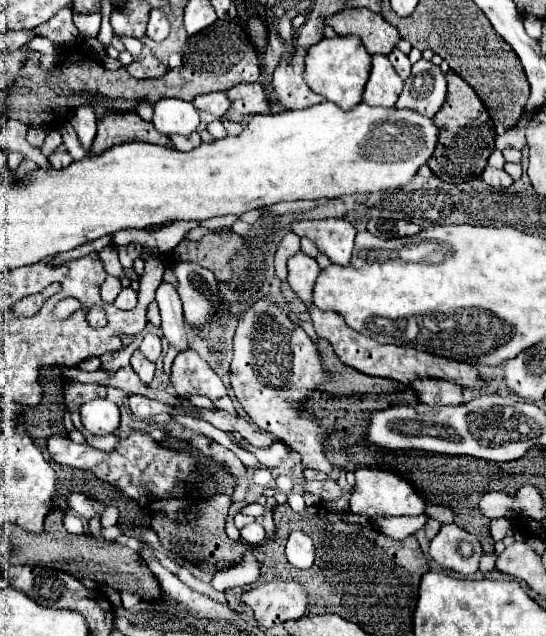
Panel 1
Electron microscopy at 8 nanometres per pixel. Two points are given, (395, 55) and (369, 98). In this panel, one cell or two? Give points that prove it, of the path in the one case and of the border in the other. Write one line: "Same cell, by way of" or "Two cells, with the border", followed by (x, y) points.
Two cells, with the border (387, 55), (388, 60), (390, 60), (392, 66), (394, 67), (394, 70), (396, 70), (398, 76), (400, 76), (400, 78), (403, 78), (403, 80)

